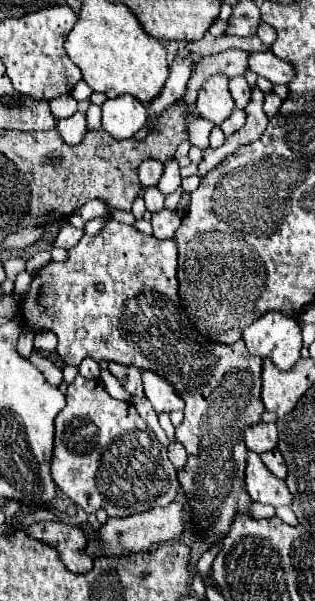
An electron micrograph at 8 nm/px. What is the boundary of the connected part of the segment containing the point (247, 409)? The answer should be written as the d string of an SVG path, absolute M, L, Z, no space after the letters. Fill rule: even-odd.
M109 220L105 222L105 226L101 228L99 234L95 236L83 236L81 242L69 250L69 258L65 262L47 262L35 276L33 276L33 282L29 286L29 292L23 296L23 300L19 302L19 310L23 312L23 324L27 328L31 328L33 332L43 332L43 330L51 330L57 334L59 338L59 344L57 344L57 354L59 358L65 362L65 364L73 364L77 366L83 358L93 358L97 362L105 360L105 362L117 362L117 364L133 364L137 368L151 368L153 372L165 376L173 386L175 390L183 396L185 400L185 420L181 424L181 428L175 430L175 436L177 440L187 448L187 454L189 458L195 462L195 466L185 466L181 472L177 472L177 480L181 484L181 490L183 494L187 496L189 500L189 506L191 506L191 526L195 530L205 530L205 532L199 532L199 538L209 542L209 544L217 544L229 530L229 526L233 524L233 516L237 516L237 512L247 512L247 516L251 516L251 498L249 494L245 492L245 456L247 456L247 448L245 448L245 440L243 440L243 432L245 428L249 426L255 426L261 422L261 414L265 412L265 406L261 404L261 358L259 356L253 356L247 352L245 348L245 342L243 340L237 340L235 344L217 344L205 336L201 336L193 324L189 322L185 310L181 308L181 302L179 302L179 294L177 294L177 244L175 240L157 240L155 236L147 236L147 234L141 234L137 232L133 226L127 226L127 224L119 224L115 220ZM97 284L103 284L105 290L99 292L95 286Z

